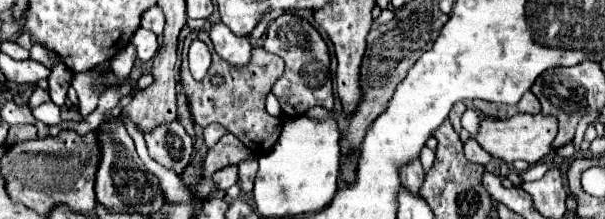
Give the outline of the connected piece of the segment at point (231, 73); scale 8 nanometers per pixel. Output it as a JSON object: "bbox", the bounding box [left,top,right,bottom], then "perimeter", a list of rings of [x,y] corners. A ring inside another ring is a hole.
{"bbox":[181,47,283,155],"perimeter":[[[255,47],[251,51],[251,61],[245,69],[231,67],[227,61],[213,57],[213,67],[203,81],[195,81],[187,69],[187,63],[183,61],[181,85],[189,99],[193,119],[199,127],[207,127],[209,123],[219,123],[227,127],[237,139],[241,139],[243,145],[249,147],[253,153],[265,155],[275,145],[275,137],[279,137],[283,125],[279,117],[271,117],[265,111],[265,97],[271,91],[275,79],[279,79],[279,75],[283,75],[283,59],[279,59],[273,53],[267,53],[261,47]],[[213,75],[221,75],[223,83],[213,85],[211,83]]]}

